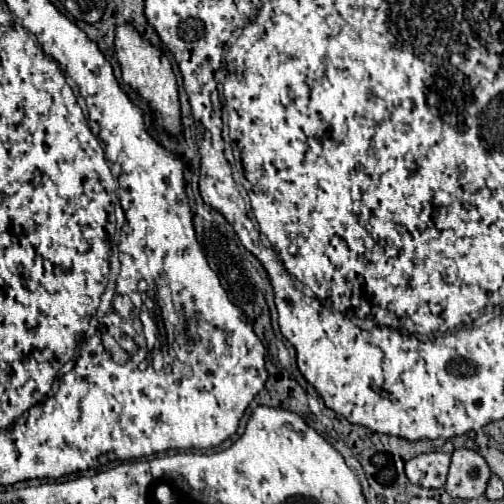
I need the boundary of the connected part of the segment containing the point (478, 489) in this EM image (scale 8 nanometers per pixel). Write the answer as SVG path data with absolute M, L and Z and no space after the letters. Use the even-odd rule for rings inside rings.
M458 449L452 453L446 491L456 499L482 497L490 479L490 467L486 459L472 449Z

